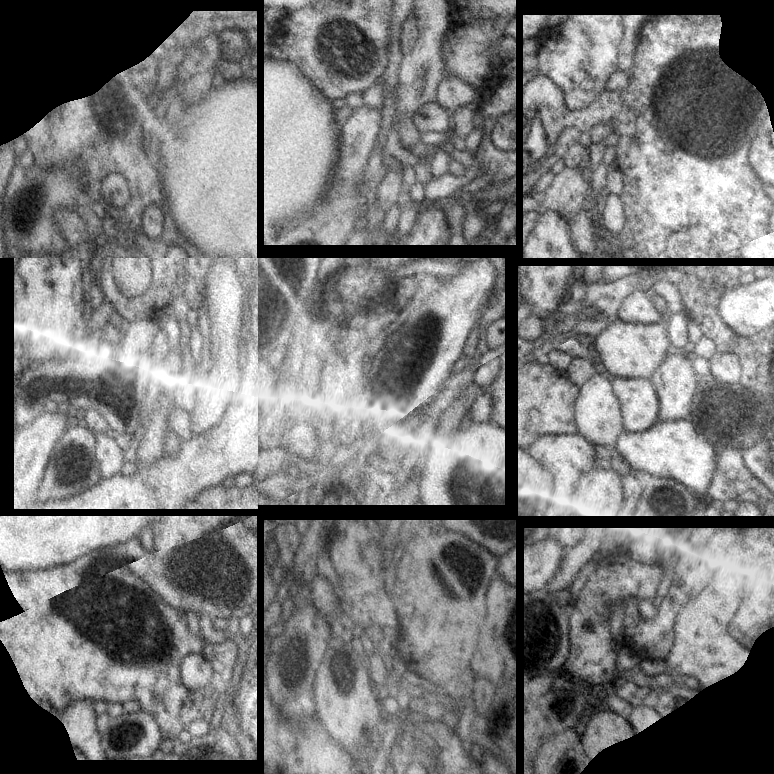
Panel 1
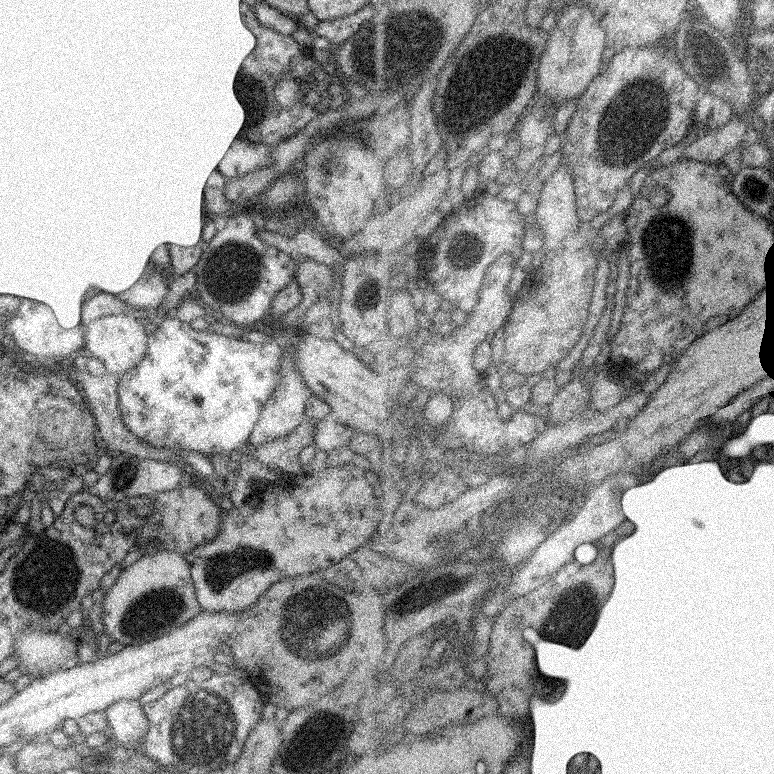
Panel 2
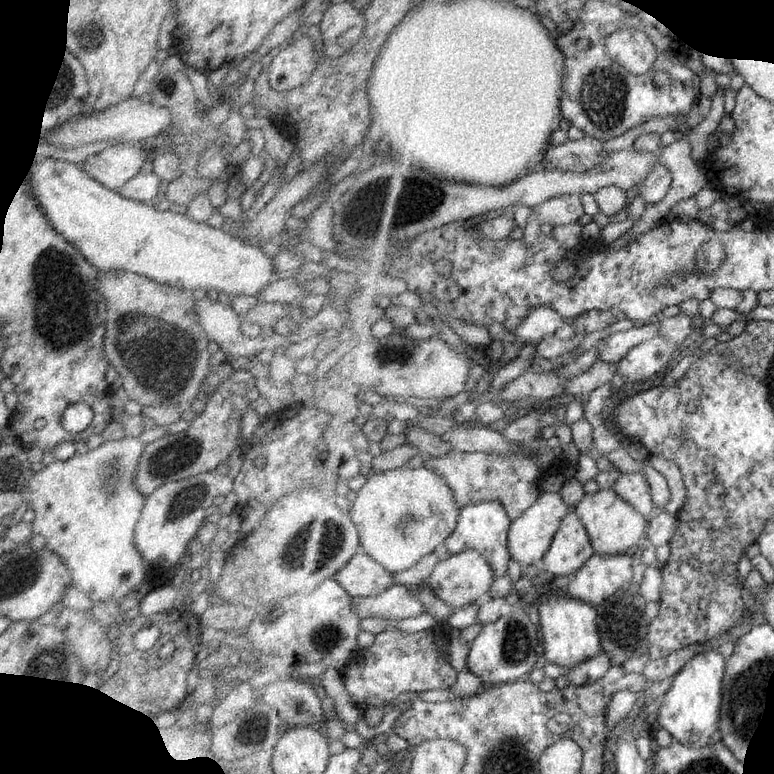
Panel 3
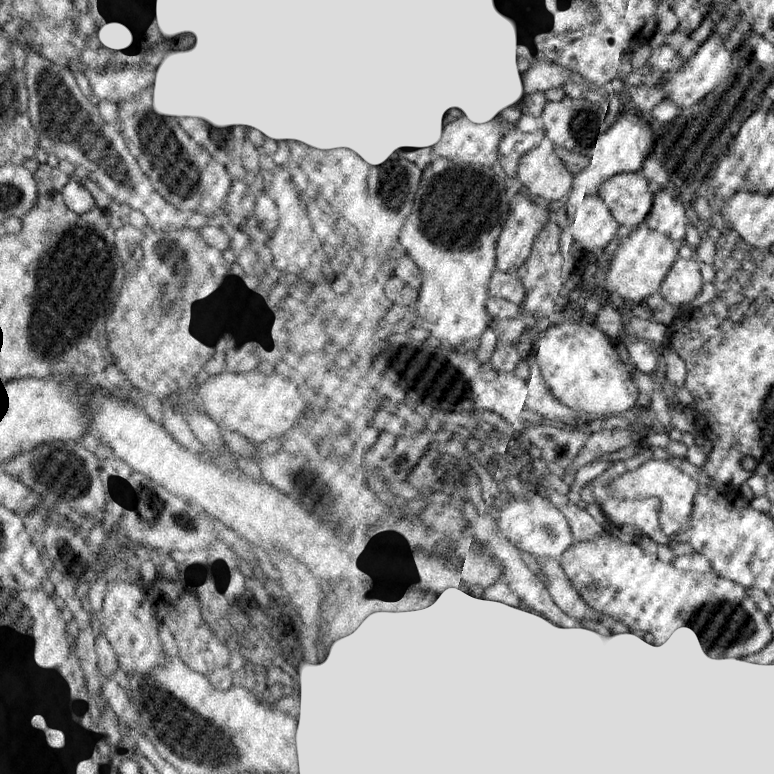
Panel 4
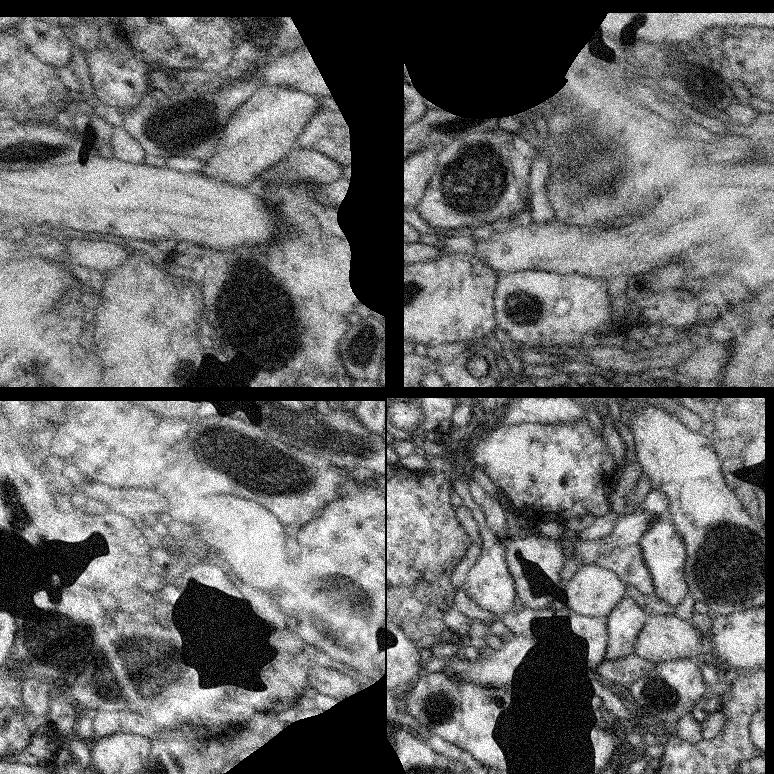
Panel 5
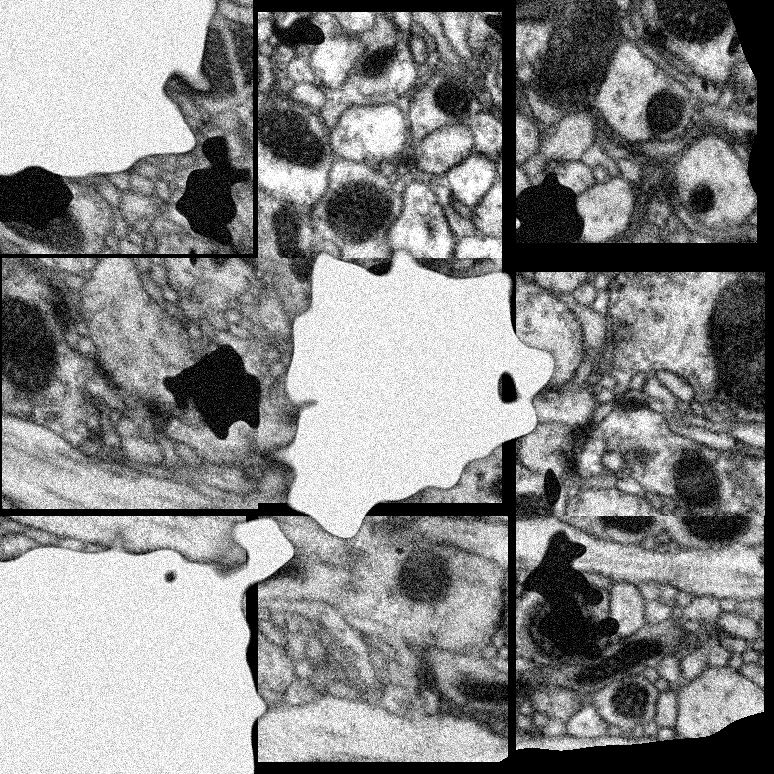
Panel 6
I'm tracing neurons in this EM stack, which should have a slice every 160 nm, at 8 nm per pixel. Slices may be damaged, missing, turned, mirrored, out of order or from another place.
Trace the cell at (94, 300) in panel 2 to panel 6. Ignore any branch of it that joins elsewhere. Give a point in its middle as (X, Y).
(480, 248)

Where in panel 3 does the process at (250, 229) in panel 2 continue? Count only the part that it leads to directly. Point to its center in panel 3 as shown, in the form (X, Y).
(484, 527)

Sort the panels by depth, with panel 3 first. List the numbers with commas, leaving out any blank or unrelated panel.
3, 1, 4, 5, 6, 2

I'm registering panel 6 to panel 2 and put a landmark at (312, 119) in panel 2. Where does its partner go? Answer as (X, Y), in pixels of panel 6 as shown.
(306, 113)

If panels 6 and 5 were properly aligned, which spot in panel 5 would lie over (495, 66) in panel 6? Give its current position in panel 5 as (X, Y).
(624, 733)

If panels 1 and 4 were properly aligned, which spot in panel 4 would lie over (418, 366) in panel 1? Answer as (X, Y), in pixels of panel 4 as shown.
(426, 361)

